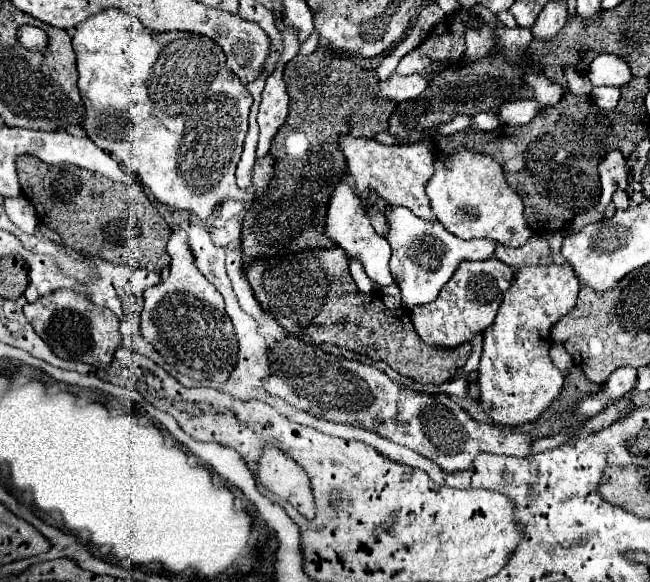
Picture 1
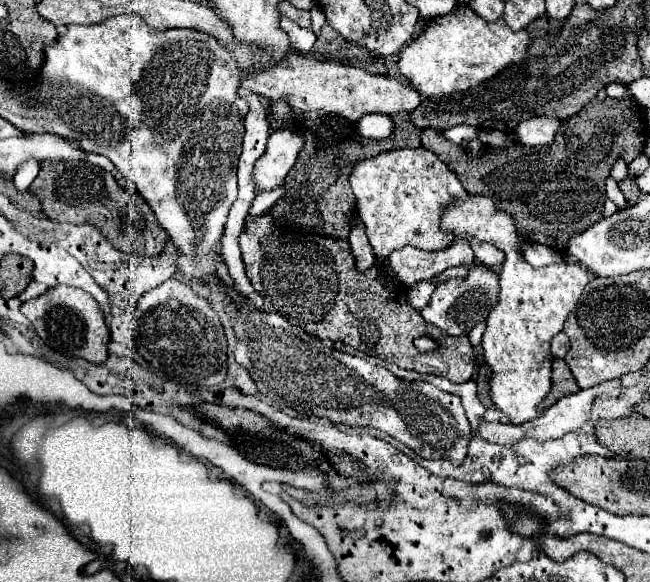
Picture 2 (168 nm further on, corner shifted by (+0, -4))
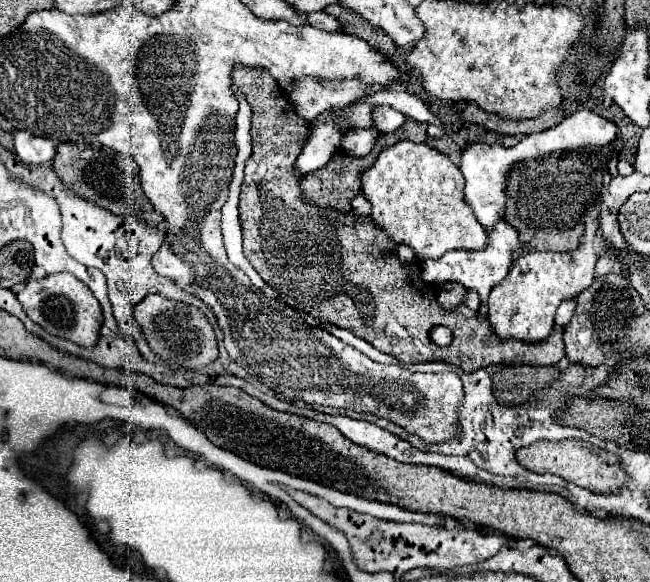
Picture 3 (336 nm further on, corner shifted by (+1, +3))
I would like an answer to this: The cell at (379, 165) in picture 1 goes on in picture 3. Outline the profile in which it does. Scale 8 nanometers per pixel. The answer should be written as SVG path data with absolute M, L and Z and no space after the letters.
M397 142L383 150L375 164L363 172L363 194L373 204L371 218L395 242L403 242L423 260L441 258L447 250L481 250L487 232L463 198L465 178L449 156L429 144Z

